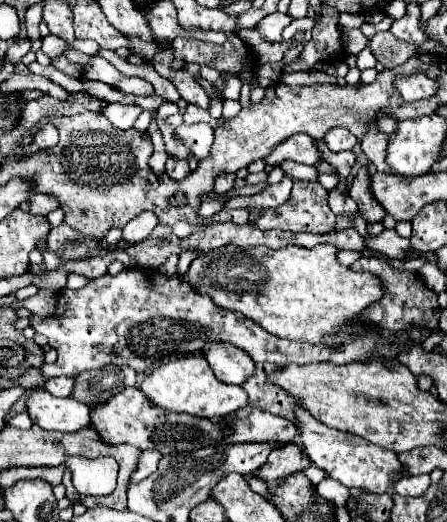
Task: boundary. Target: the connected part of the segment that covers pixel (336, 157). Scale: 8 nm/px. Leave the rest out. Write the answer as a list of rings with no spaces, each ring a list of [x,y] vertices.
[[[314,140],[314,142],[316,142],[316,148],[318,148],[322,160],[324,160],[326,164],[330,164],[330,166],[338,172],[338,176],[342,178],[340,184],[338,184],[338,188],[340,188],[342,192],[346,192],[346,178],[350,176],[350,168],[352,168],[356,156],[354,156],[350,150],[348,150],[348,152],[338,152],[338,154],[334,154],[334,152],[328,150],[328,146],[326,146],[322,140]]]

